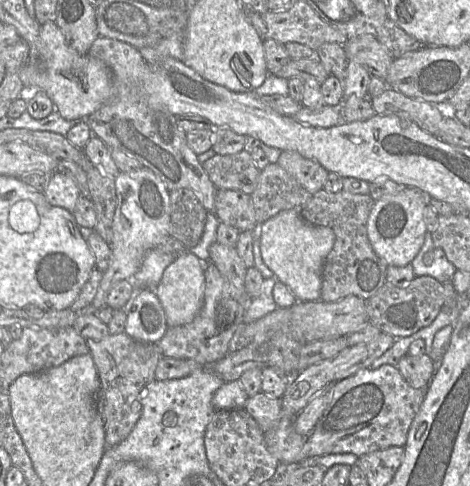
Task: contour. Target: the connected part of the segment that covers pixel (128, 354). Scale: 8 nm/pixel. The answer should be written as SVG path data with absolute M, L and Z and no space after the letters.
M125 332L110 334L100 340L85 341L101 382L105 444L106 448L111 448L125 440L139 420L142 413L141 395L145 387L155 381L155 369L162 355L157 347L158 343L143 343L131 338Z

